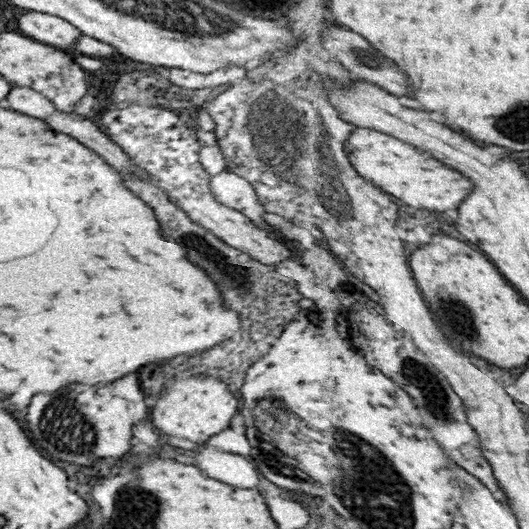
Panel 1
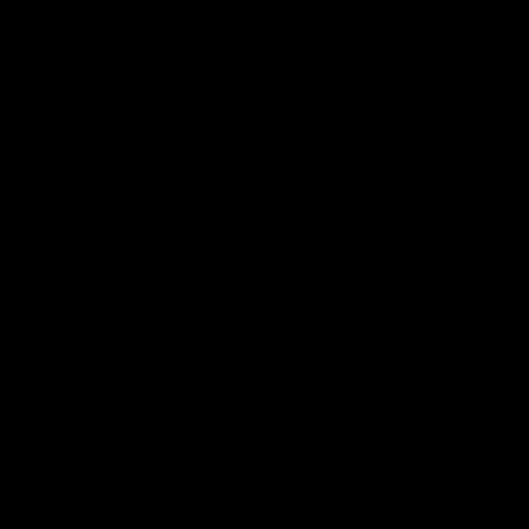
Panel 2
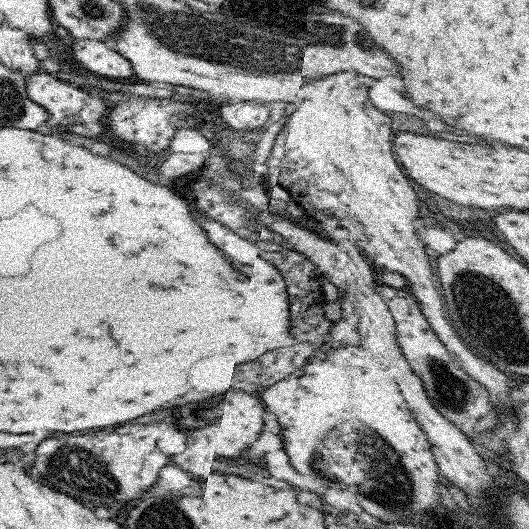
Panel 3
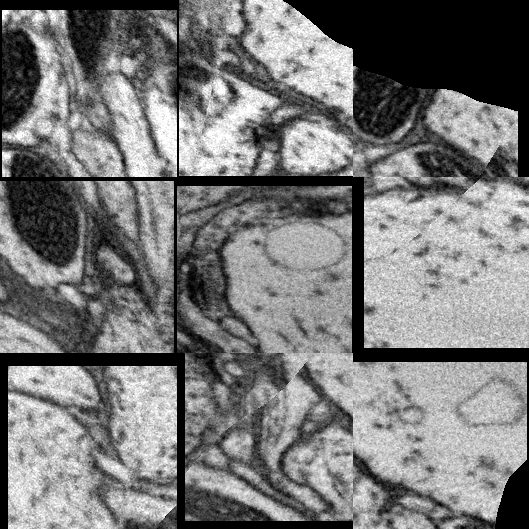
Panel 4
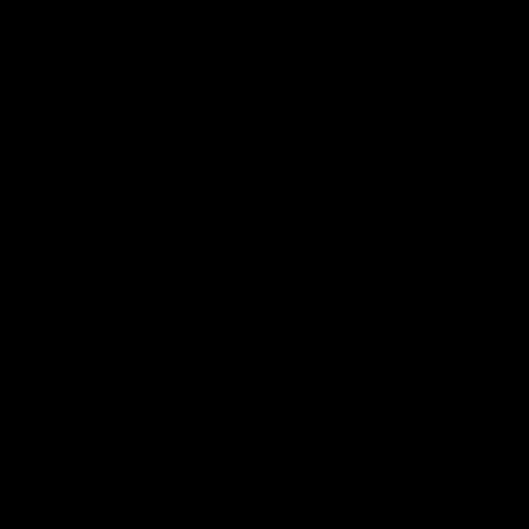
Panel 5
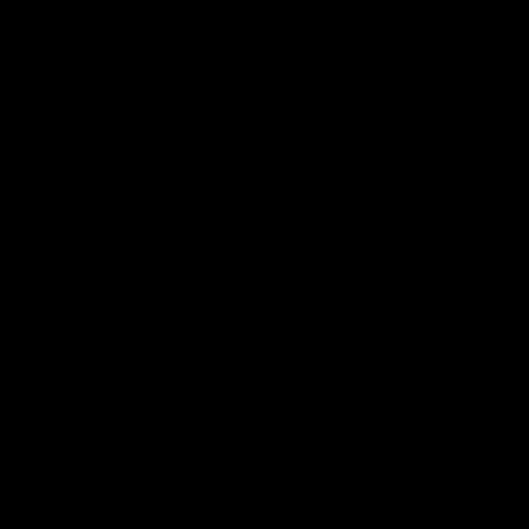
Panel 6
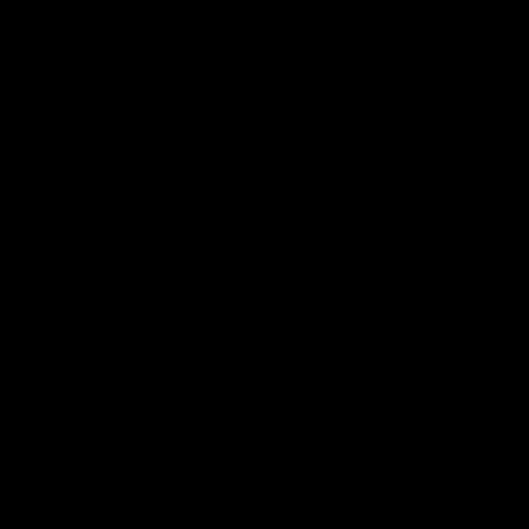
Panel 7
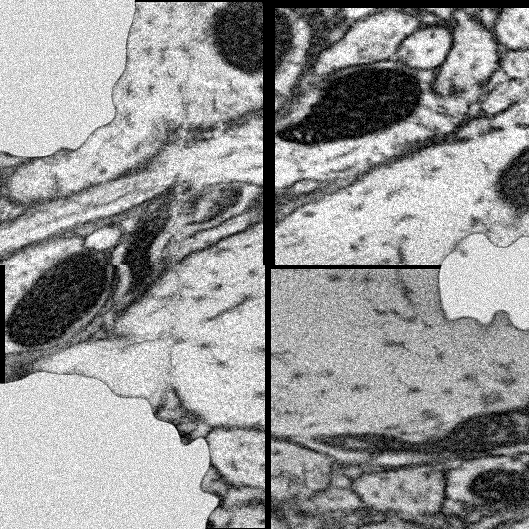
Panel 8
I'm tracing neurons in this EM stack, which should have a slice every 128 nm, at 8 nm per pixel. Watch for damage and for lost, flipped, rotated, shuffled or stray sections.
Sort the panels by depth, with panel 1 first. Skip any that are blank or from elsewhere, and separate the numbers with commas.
1, 3, 4, 8

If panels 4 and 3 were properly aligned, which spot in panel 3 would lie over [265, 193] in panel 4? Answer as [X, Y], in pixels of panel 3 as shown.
[274, 390]

